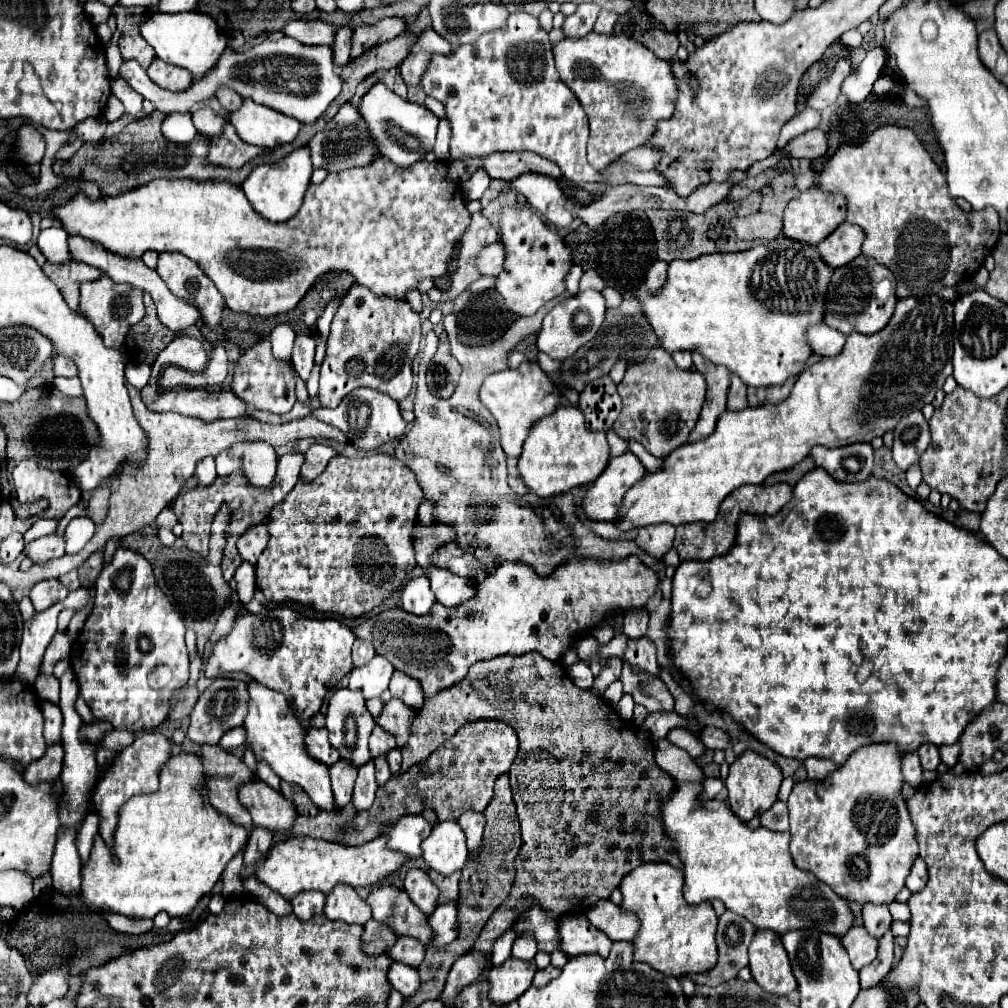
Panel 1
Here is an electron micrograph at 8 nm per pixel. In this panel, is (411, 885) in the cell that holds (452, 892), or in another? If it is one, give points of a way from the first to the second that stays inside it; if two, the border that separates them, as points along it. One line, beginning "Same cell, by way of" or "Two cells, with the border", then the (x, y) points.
Two cells, with the border (428, 873), (429, 877), (431, 878), (431, 881), (433, 881), (433, 883), (437, 885), (438, 890), (440, 890), (440, 895), (438, 896), (438, 905)

